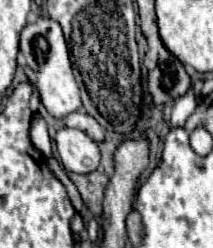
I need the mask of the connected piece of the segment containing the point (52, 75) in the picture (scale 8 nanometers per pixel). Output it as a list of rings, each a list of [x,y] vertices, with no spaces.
[[[39,16],[33,24],[27,24],[23,28],[19,48],[21,48],[21,54],[27,60],[27,66],[37,76],[35,86],[41,94],[41,102],[47,108],[47,112],[55,118],[65,118],[67,114],[79,110],[81,108],[79,86],[77,86],[75,76],[73,76],[73,66],[71,66],[71,60],[69,60],[67,42],[65,42],[65,36],[63,36],[63,30],[61,30],[59,22],[55,22],[53,18]]]

